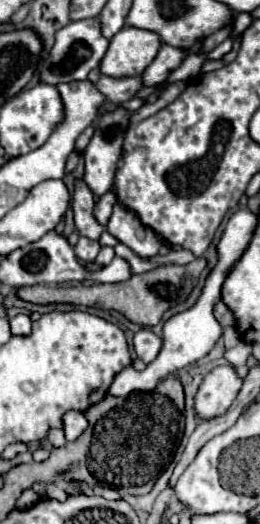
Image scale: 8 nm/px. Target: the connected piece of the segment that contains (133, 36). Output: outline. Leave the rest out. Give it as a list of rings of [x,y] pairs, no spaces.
[[[127,25],[111,39],[99,69],[109,77],[139,75],[155,59],[159,45],[163,43],[155,37],[155,33],[147,33],[147,29],[131,29]]]

